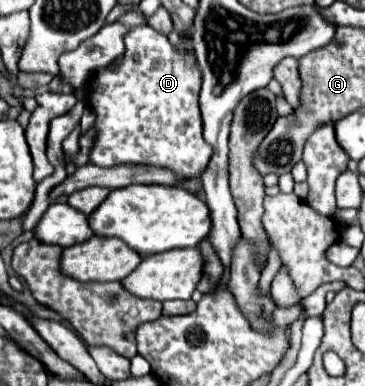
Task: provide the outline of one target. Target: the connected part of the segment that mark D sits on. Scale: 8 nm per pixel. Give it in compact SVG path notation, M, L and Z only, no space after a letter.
M148 25L134 27L126 37L126 53L116 71L98 69L90 83L88 103L96 111L96 145L92 149L92 163L100 167L114 167L122 163L144 163L170 167L184 179L196 179L202 167L212 157L212 147L202 137L202 115L198 107L198 93L202 73L196 65L194 53L184 45L172 45L166 35L150 29Z

